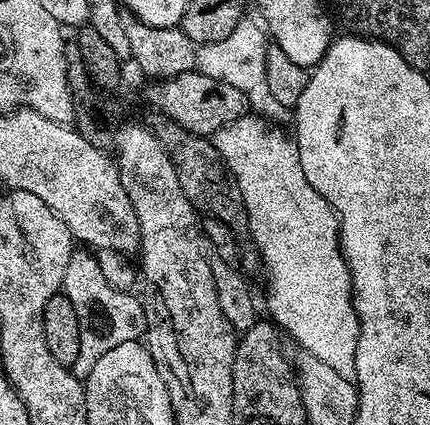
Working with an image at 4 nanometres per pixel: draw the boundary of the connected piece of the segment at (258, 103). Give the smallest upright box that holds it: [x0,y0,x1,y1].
[195,16,292,123]

